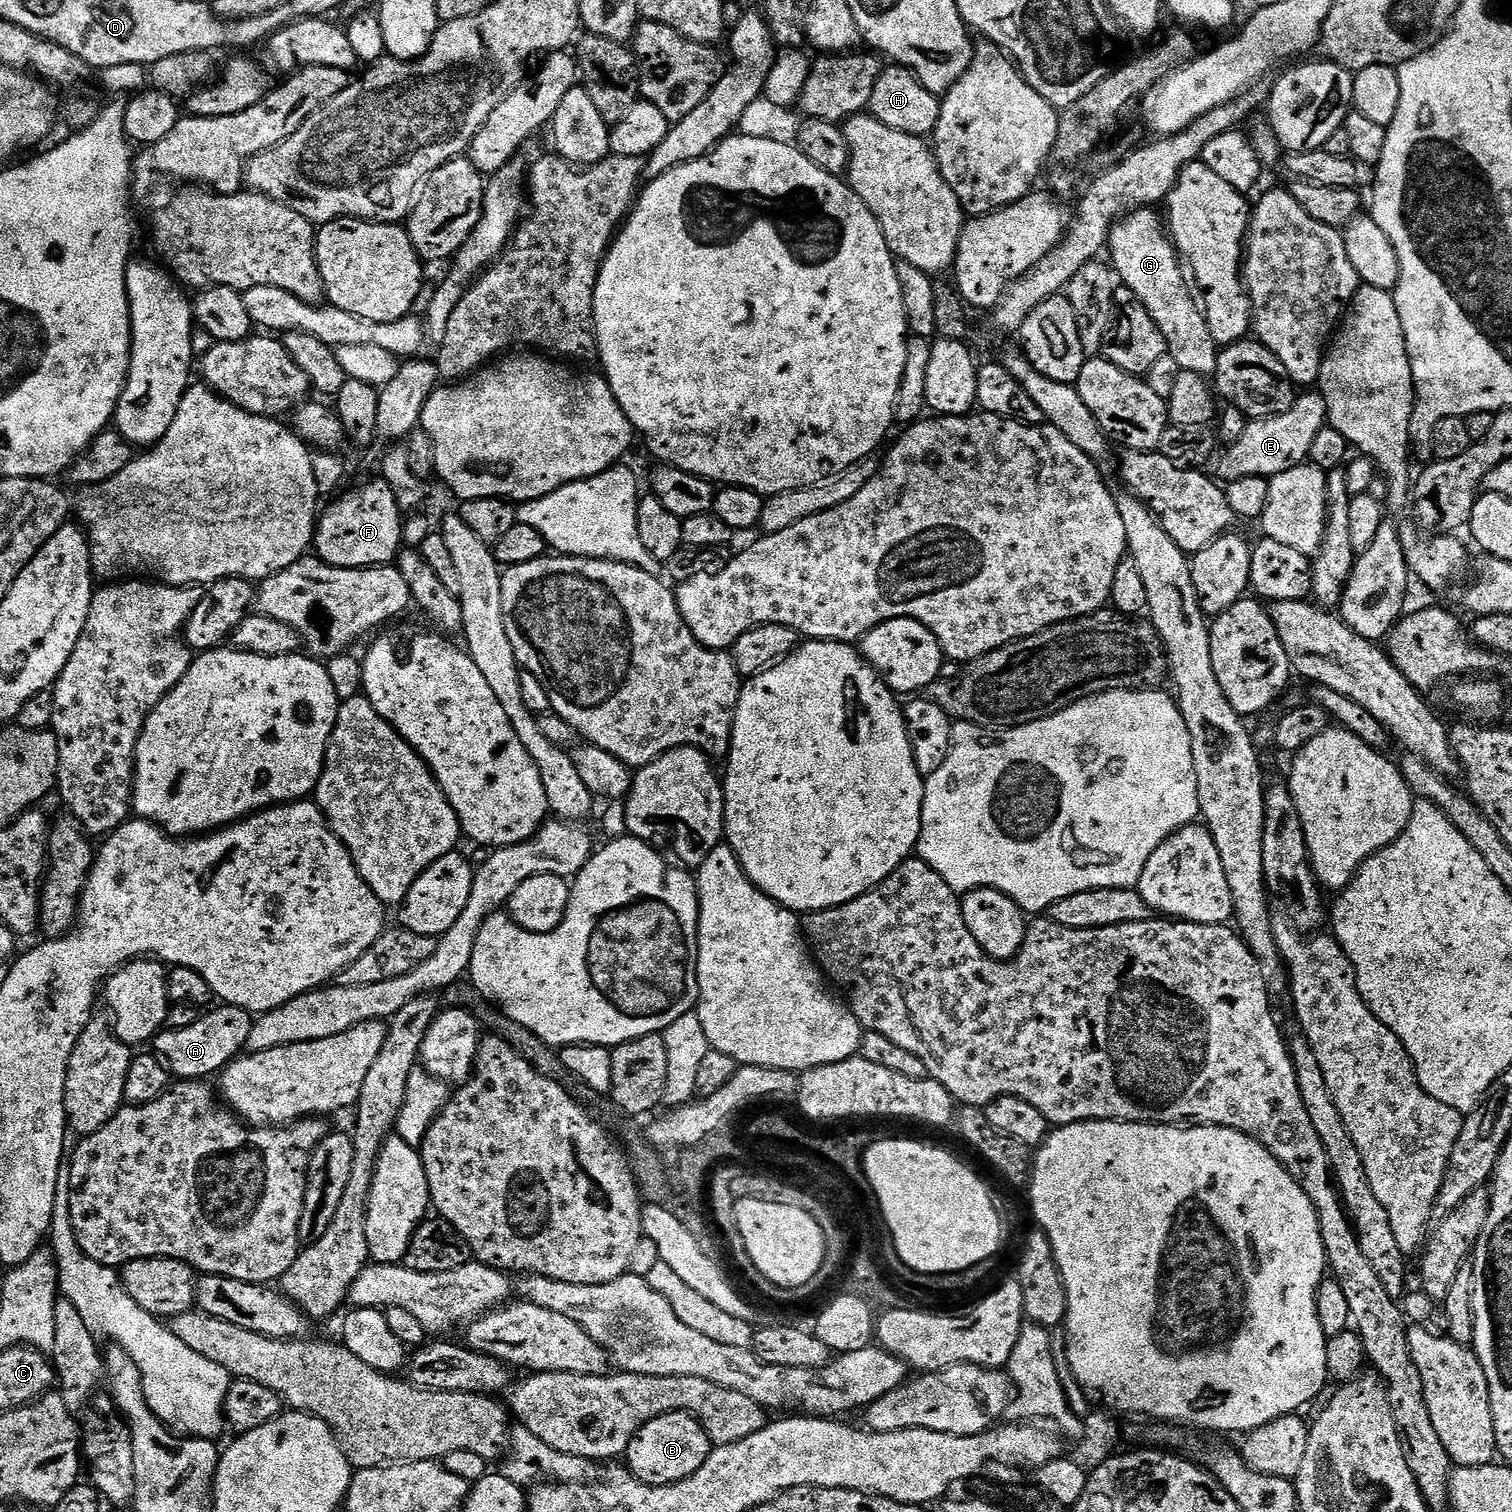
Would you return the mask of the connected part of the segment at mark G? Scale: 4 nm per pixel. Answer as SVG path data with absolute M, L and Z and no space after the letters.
M1155 207L1139 208L1114 225L1106 249L1107 255L1112 255L1112 270L1119 283L1129 288L1138 302L1146 306L1150 318L1154 318L1154 326L1158 326L1162 338L1166 338L1167 355L1178 362L1180 370L1205 378L1215 377L1218 346L1210 334L1210 326L1206 326L1203 307L1190 287L1182 257L1166 231L1161 213L1159 216L1156 212L1159 211Z

